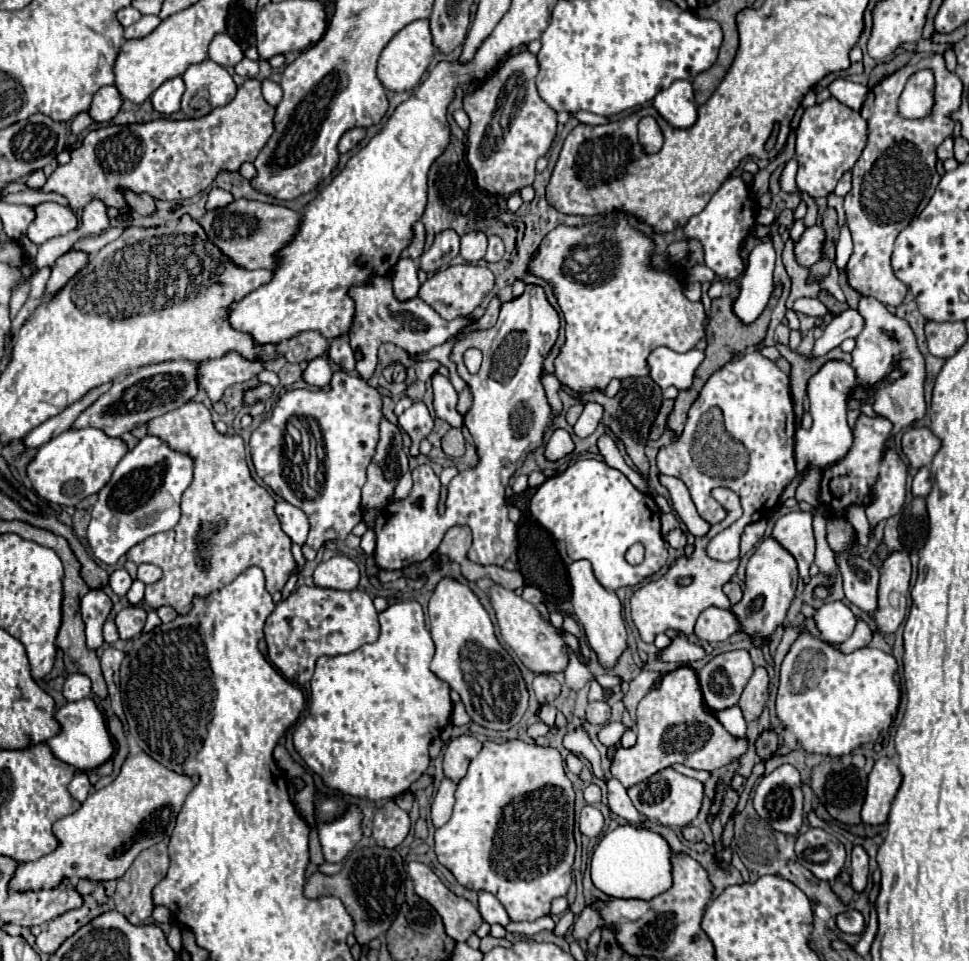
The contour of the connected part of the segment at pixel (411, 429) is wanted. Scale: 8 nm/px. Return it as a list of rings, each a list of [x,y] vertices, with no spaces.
[[[414,403],[412,407],[408,407],[400,417],[398,417],[398,425],[410,435],[412,444],[410,447],[410,457],[416,457],[419,454],[419,445],[422,439],[432,433],[434,429],[434,419],[430,417],[428,409],[424,403]]]

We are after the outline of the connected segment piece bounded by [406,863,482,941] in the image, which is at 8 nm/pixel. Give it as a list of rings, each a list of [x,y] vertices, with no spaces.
[[[408,863],[406,871],[416,885],[416,893],[438,911],[446,933],[454,941],[466,941],[472,933],[476,933],[482,925],[482,915],[470,901],[456,897],[424,863]]]

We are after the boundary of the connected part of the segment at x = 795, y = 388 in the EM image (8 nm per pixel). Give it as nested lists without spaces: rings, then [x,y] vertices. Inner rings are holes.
[[[776,343],[776,349],[782,353],[782,357],[792,365],[790,371],[790,391],[792,391],[792,401],[794,401],[794,411],[798,417],[802,417],[804,409],[804,395],[806,395],[806,381],[810,379],[810,375],[814,375],[826,361],[830,359],[842,359],[846,363],[852,361],[850,353],[844,353],[840,347],[828,351],[822,357],[812,357],[812,355],[800,355],[798,351],[792,351],[788,345]]]

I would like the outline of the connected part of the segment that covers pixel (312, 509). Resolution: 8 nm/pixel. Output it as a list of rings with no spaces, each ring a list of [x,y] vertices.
[[[338,371],[332,375],[328,389],[292,389],[286,391],[272,415],[262,421],[250,437],[250,455],[256,467],[256,475],[284,501],[302,509],[310,519],[310,533],[306,544],[320,549],[326,541],[344,541],[356,523],[360,513],[360,491],[366,483],[366,467],[372,461],[380,437],[382,421],[382,395],[360,377]]]

